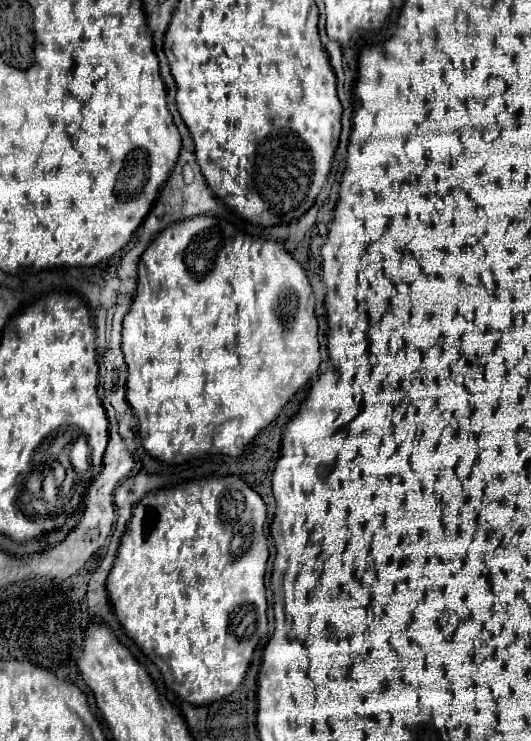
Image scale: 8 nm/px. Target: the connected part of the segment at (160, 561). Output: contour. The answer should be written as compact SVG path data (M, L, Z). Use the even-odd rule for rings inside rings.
M226 476L226 478L214 478L212 482L210 482L210 480L202 480L202 482L196 482L196 480L194 480L194 482L186 482L186 484L182 484L182 486L176 486L176 488L166 488L166 490L156 490L156 492L146 494L146 498L142 498L142 500L138 502L138 506L134 508L132 520L128 522L126 534L122 536L116 562L114 562L114 566L112 566L112 570L110 570L110 576L108 576L108 582L106 582L106 586L108 586L108 598L110 598L110 602L112 602L112 608L116 610L118 622L122 624L122 628L126 630L126 634L128 634L128 636L138 644L138 648L160 668L160 674L162 674L166 686L172 688L172 690L174 690L184 702L188 702L188 704L204 706L204 704L212 704L212 702L216 702L216 700L220 700L220 698L232 694L232 692L242 684L242 680L244 680L244 676L246 676L246 670L248 670L248 666L250 666L250 662L252 662L252 654L254 654L256 644L258 644L260 638L268 632L268 618L266 618L266 608L268 608L268 604L266 604L266 588L264 588L264 572L266 572L266 560L268 560L268 544L266 544L266 538L264 538L264 522L266 522L266 504L262 502L262 498L260 498L246 482L242 482L238 476Z

